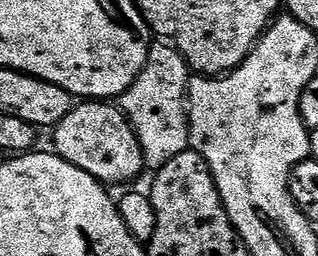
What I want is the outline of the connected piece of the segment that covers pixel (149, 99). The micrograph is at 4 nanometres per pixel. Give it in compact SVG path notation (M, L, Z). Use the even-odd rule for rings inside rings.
M153 44L138 79L118 98L118 108L132 124L138 143L142 147L145 166L155 171L162 168L174 155L182 155L189 149L188 140L188 87L190 70L184 56L175 47Z

